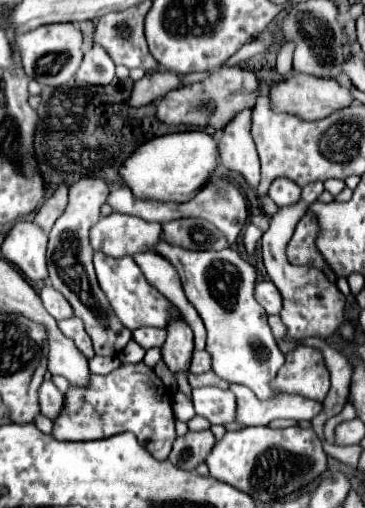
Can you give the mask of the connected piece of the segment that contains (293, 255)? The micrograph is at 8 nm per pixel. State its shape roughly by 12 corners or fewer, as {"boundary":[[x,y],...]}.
{"boundary":[[311,212],[299,220],[285,252],[295,266],[327,262],[315,246],[319,222]]}

